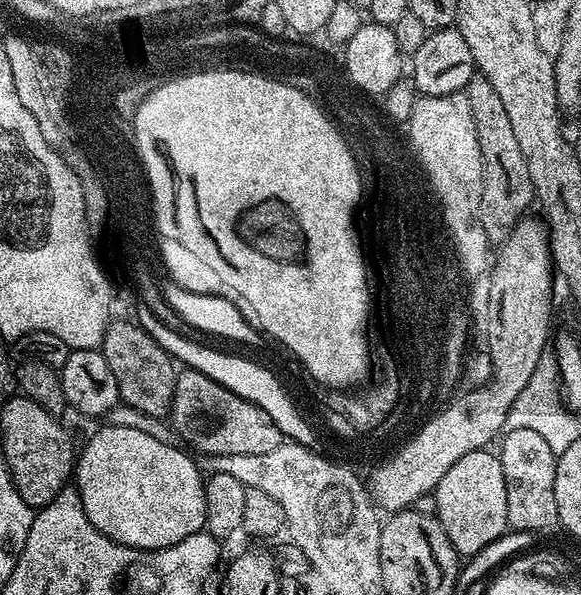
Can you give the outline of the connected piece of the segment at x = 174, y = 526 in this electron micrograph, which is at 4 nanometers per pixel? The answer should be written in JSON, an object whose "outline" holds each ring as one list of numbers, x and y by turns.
{"outline":[[100,427,77,456,76,486,88,521,104,537,141,551,155,551,205,528,204,475,181,446,161,443,138,429]]}

